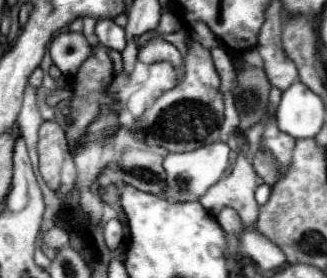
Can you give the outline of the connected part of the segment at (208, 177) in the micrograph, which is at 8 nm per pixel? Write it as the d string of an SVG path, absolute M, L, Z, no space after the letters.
M213 143L213 145L207 145L205 149L195 149L193 153L167 155L163 161L167 179L165 179L165 189L159 197L173 201L173 203L199 201L207 193L207 189L223 177L227 163L229 163L229 147L225 143Z

